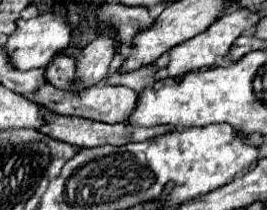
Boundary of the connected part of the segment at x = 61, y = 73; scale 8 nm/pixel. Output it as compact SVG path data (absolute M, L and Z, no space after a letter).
M57 53L45 67L45 81L59 89L71 89L75 79L75 59Z

